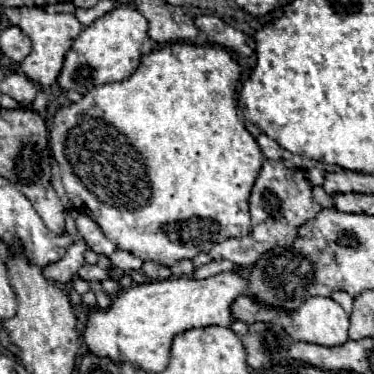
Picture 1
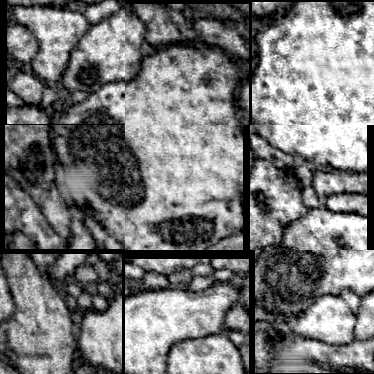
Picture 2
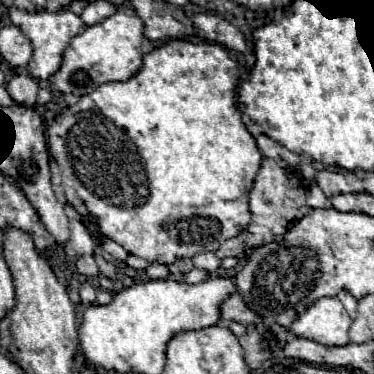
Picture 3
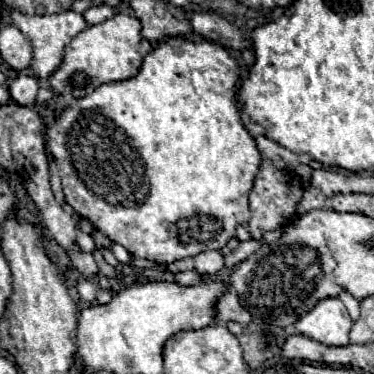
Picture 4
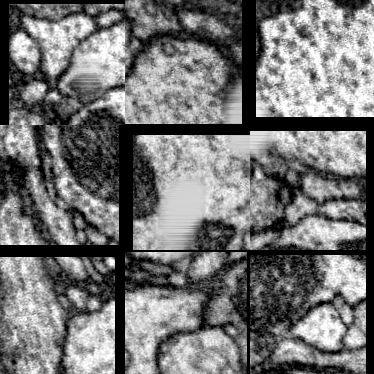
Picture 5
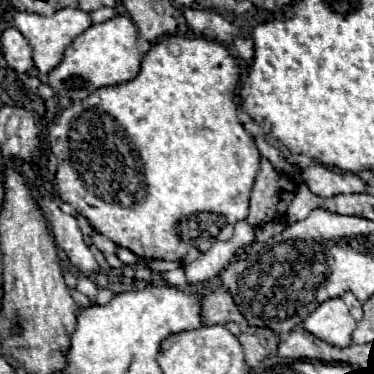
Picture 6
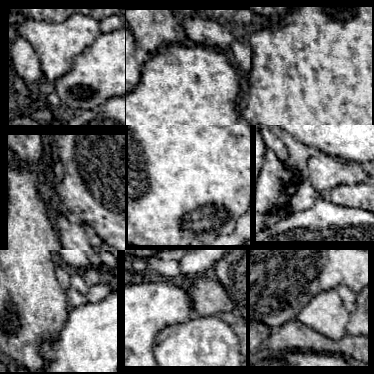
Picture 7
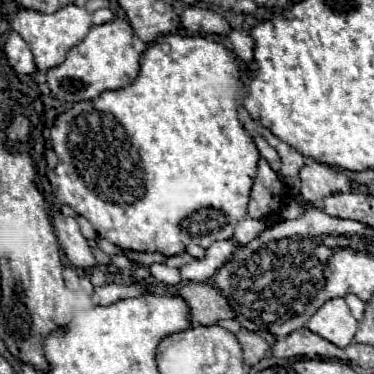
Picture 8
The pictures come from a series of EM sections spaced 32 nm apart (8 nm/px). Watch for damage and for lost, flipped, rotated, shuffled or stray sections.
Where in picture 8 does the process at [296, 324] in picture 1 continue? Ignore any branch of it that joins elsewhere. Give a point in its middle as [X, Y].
[335, 322]

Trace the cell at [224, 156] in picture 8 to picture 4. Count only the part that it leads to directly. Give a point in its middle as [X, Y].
[161, 164]

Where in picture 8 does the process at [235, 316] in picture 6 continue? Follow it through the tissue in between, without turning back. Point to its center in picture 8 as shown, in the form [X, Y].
[206, 306]

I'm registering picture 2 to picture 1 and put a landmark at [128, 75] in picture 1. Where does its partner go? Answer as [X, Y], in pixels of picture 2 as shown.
[127, 79]

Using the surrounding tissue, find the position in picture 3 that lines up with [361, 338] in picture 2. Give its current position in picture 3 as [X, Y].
[356, 339]

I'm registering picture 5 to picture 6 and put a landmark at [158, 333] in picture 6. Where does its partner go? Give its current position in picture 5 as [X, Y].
[155, 335]

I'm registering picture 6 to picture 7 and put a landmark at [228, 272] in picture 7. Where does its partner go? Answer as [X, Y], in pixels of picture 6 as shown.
[231, 281]

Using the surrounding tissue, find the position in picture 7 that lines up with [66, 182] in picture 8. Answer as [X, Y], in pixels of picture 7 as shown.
[73, 192]

